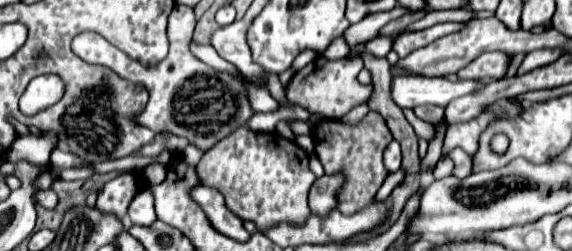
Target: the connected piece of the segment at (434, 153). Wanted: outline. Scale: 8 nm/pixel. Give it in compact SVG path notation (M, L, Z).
M435 125L435 131L437 131L437 137L433 141L429 141L429 153L425 155L425 159L421 161L423 163L423 171L441 159L441 145L443 145L443 135L445 135L445 127L437 127Z

